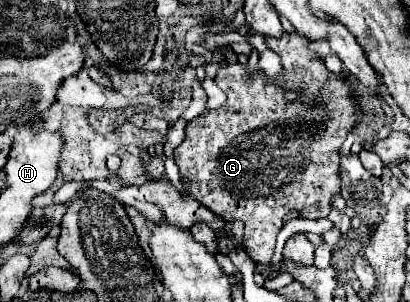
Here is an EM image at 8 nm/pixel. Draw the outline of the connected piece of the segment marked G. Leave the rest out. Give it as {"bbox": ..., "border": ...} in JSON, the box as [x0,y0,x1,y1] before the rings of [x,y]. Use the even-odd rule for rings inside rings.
{"bbox":[175,32,359,262],"border":[[[283,32],[279,38],[273,38],[271,40],[271,50],[275,54],[279,54],[281,58],[281,64],[283,64],[283,72],[279,76],[267,76],[263,70],[255,68],[255,72],[247,72],[247,64],[231,64],[227,68],[221,68],[215,76],[215,84],[227,94],[227,102],[217,108],[217,110],[211,110],[207,114],[201,114],[197,118],[193,118],[187,126],[185,126],[185,140],[175,148],[175,162],[179,166],[179,176],[187,178],[189,180],[189,186],[185,192],[189,192],[189,196],[193,196],[197,202],[205,204],[205,208],[209,208],[213,214],[221,216],[225,222],[233,222],[233,220],[241,220],[245,224],[245,234],[243,234],[243,244],[245,244],[245,252],[247,256],[253,260],[253,262],[269,262],[271,256],[273,256],[273,248],[275,248],[275,236],[283,224],[283,218],[289,214],[289,212],[297,212],[299,216],[303,218],[309,218],[309,220],[319,220],[319,218],[325,218],[329,216],[329,210],[331,210],[331,196],[339,192],[339,148],[343,144],[343,140],[353,132],[353,128],[359,124],[359,116],[357,116],[357,110],[359,110],[359,102],[355,100],[353,96],[353,90],[349,86],[349,80],[345,76],[335,76],[331,74],[325,64],[323,64],[323,58],[319,58],[315,52],[309,50],[309,40],[299,34],[299,32]],[[287,92],[297,92],[299,94],[299,100],[295,102],[287,102],[285,100],[285,94]]]}

